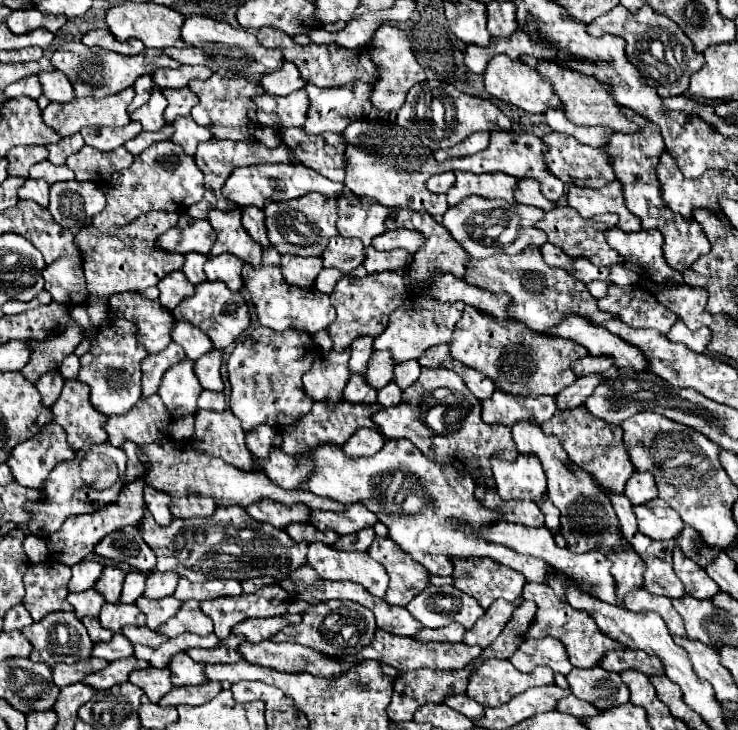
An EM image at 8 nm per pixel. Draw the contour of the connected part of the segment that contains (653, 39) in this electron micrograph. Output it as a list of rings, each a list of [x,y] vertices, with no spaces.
[[[645,3],[639,11],[621,11],[623,7],[613,7],[613,11],[595,17],[587,25],[587,33],[593,37],[603,35],[617,35],[625,39],[625,55],[629,63],[633,63],[639,73],[645,77],[649,85],[657,89],[661,97],[679,97],[689,87],[689,77],[697,73],[705,65],[703,53],[697,53],[691,39],[683,33],[683,29],[671,21],[665,15],[659,15],[651,9],[649,3]]]

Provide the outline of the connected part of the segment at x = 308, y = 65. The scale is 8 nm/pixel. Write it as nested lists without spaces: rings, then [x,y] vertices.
[[[261,27],[257,31],[257,39],[261,41],[263,47],[279,47],[285,55],[287,61],[295,63],[301,77],[317,87],[339,87],[351,81],[377,81],[379,79],[379,71],[377,65],[371,61],[369,49],[367,47],[359,47],[359,49],[345,49],[339,45],[297,45],[289,35],[285,35],[279,29],[273,27]]]

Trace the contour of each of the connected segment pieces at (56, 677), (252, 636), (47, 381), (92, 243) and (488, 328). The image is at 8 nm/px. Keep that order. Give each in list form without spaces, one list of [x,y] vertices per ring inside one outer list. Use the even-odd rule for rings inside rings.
[[[57,663],[51,667],[53,671],[53,683],[59,685],[61,689],[73,683],[79,683],[79,677],[85,677],[85,673],[77,671],[75,665],[65,665],[65,663]]]
[[[267,617],[267,619],[251,619],[251,621],[241,621],[231,629],[235,635],[243,635],[247,641],[257,643],[263,639],[269,639],[271,635],[279,633],[279,629],[287,627],[289,621],[285,617]]]
[[[49,371],[43,377],[39,377],[35,387],[39,389],[39,393],[43,397],[43,405],[51,407],[57,401],[57,397],[59,397],[59,393],[63,389],[63,383],[65,383],[65,379],[61,377],[59,371]]]
[[[149,211],[143,217],[131,221],[131,225],[101,231],[93,225],[83,227],[75,235],[75,243],[83,257],[83,271],[87,279],[87,305],[107,307],[109,297],[125,291],[145,291],[149,285],[157,285],[167,273],[181,269],[185,257],[177,253],[167,253],[159,249],[157,237],[159,231],[167,231],[177,225],[178,213]]]
[[[465,307],[459,325],[455,325],[455,333],[451,339],[451,357],[487,377],[503,389],[505,393],[515,393],[521,397],[539,397],[557,393],[575,383],[575,373],[571,371],[571,363],[585,357],[581,345],[575,341],[559,341],[557,337],[543,337],[523,325],[499,325],[491,317],[479,313],[475,307]]]

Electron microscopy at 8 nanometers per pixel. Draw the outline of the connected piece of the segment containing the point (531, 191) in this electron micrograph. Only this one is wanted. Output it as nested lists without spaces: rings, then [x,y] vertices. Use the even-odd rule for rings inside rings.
[[[523,179],[523,181],[517,183],[515,201],[523,203],[523,205],[539,205],[541,209],[551,209],[551,205],[555,205],[553,201],[543,197],[541,185],[537,181],[533,181],[533,179]]]

